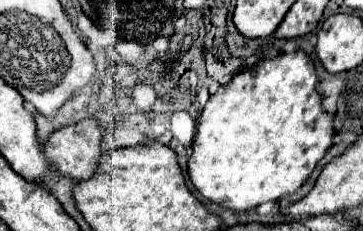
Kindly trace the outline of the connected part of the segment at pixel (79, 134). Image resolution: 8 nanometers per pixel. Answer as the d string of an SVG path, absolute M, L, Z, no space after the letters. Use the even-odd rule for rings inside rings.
M83 119L75 125L61 127L55 133L51 133L49 139L43 145L43 153L51 161L51 167L57 173L61 173L65 177L71 177L75 181L89 179L89 175L93 175L93 167L95 167L99 155L103 155L103 149L101 149L103 137L105 137L105 131L99 123L95 123L93 119Z

